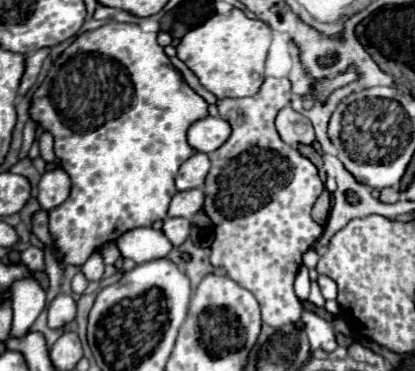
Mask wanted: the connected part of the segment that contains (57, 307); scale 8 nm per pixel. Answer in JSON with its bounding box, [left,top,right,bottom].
[49,294,75,328]

